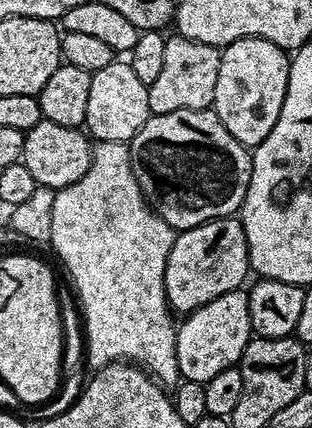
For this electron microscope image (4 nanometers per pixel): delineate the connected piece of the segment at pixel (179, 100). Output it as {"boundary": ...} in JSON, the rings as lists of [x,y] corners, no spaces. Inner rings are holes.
{"boundary":[[[178,34],[167,36],[165,62],[159,77],[148,84],[149,110],[152,114],[173,114],[173,110],[211,108],[217,90],[217,70],[221,70],[221,52],[216,45],[190,40]]]}

